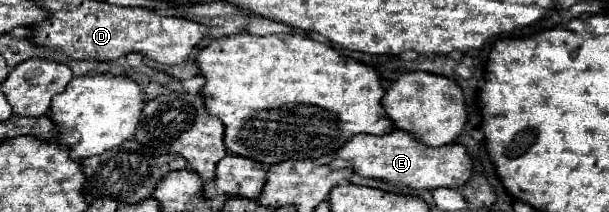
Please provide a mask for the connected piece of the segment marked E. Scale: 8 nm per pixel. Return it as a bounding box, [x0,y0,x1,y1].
[328,131,472,189]

